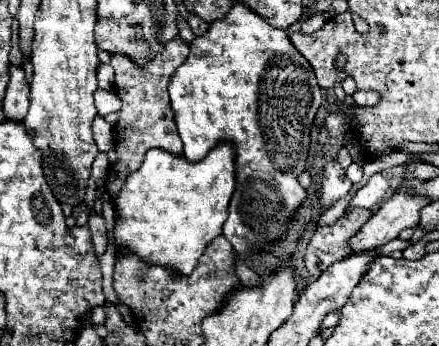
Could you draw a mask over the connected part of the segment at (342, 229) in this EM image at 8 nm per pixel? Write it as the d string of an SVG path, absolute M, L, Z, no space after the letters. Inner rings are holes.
M355 208L347 218L339 218L331 226L317 228L307 250L305 250L305 268L311 278L319 278L333 262L339 262L351 254L347 240L359 232L359 228L371 218L373 212ZM331 230L331 232L325 232Z

